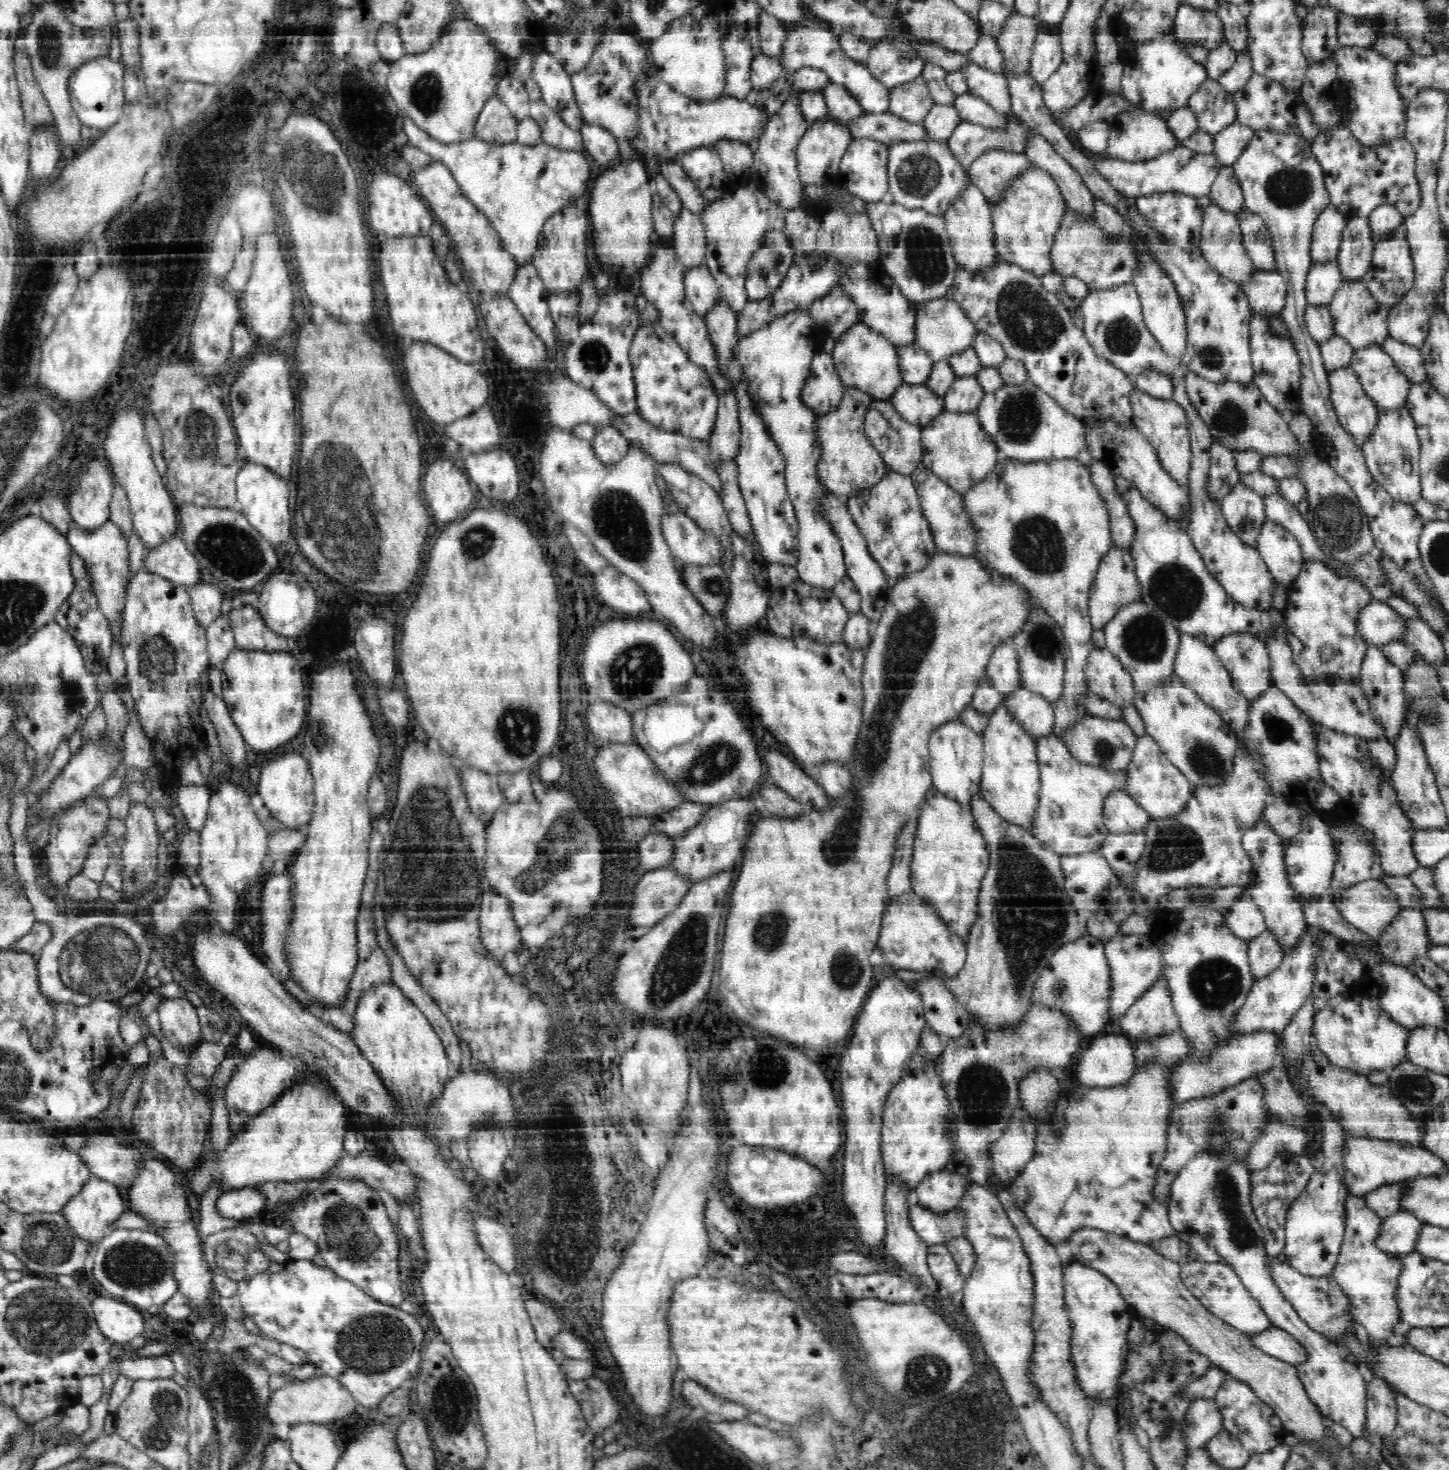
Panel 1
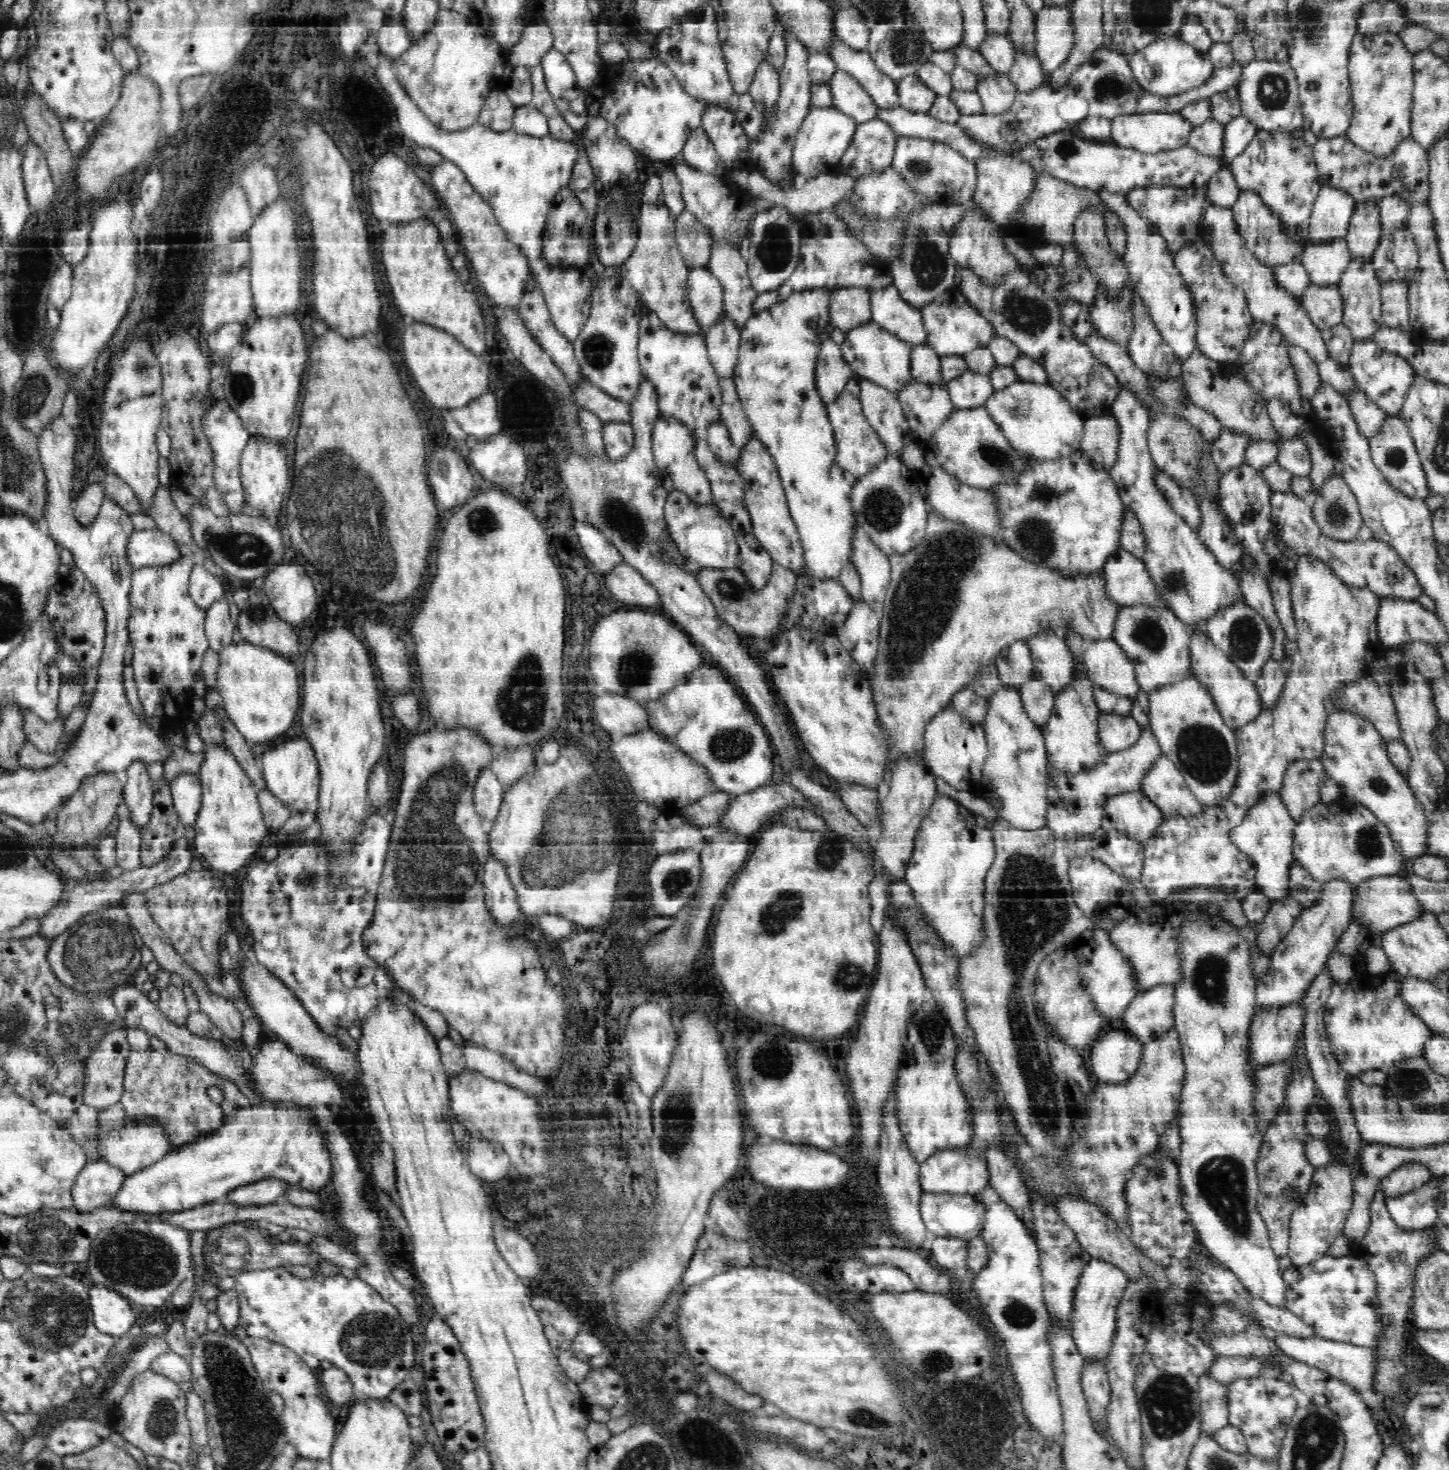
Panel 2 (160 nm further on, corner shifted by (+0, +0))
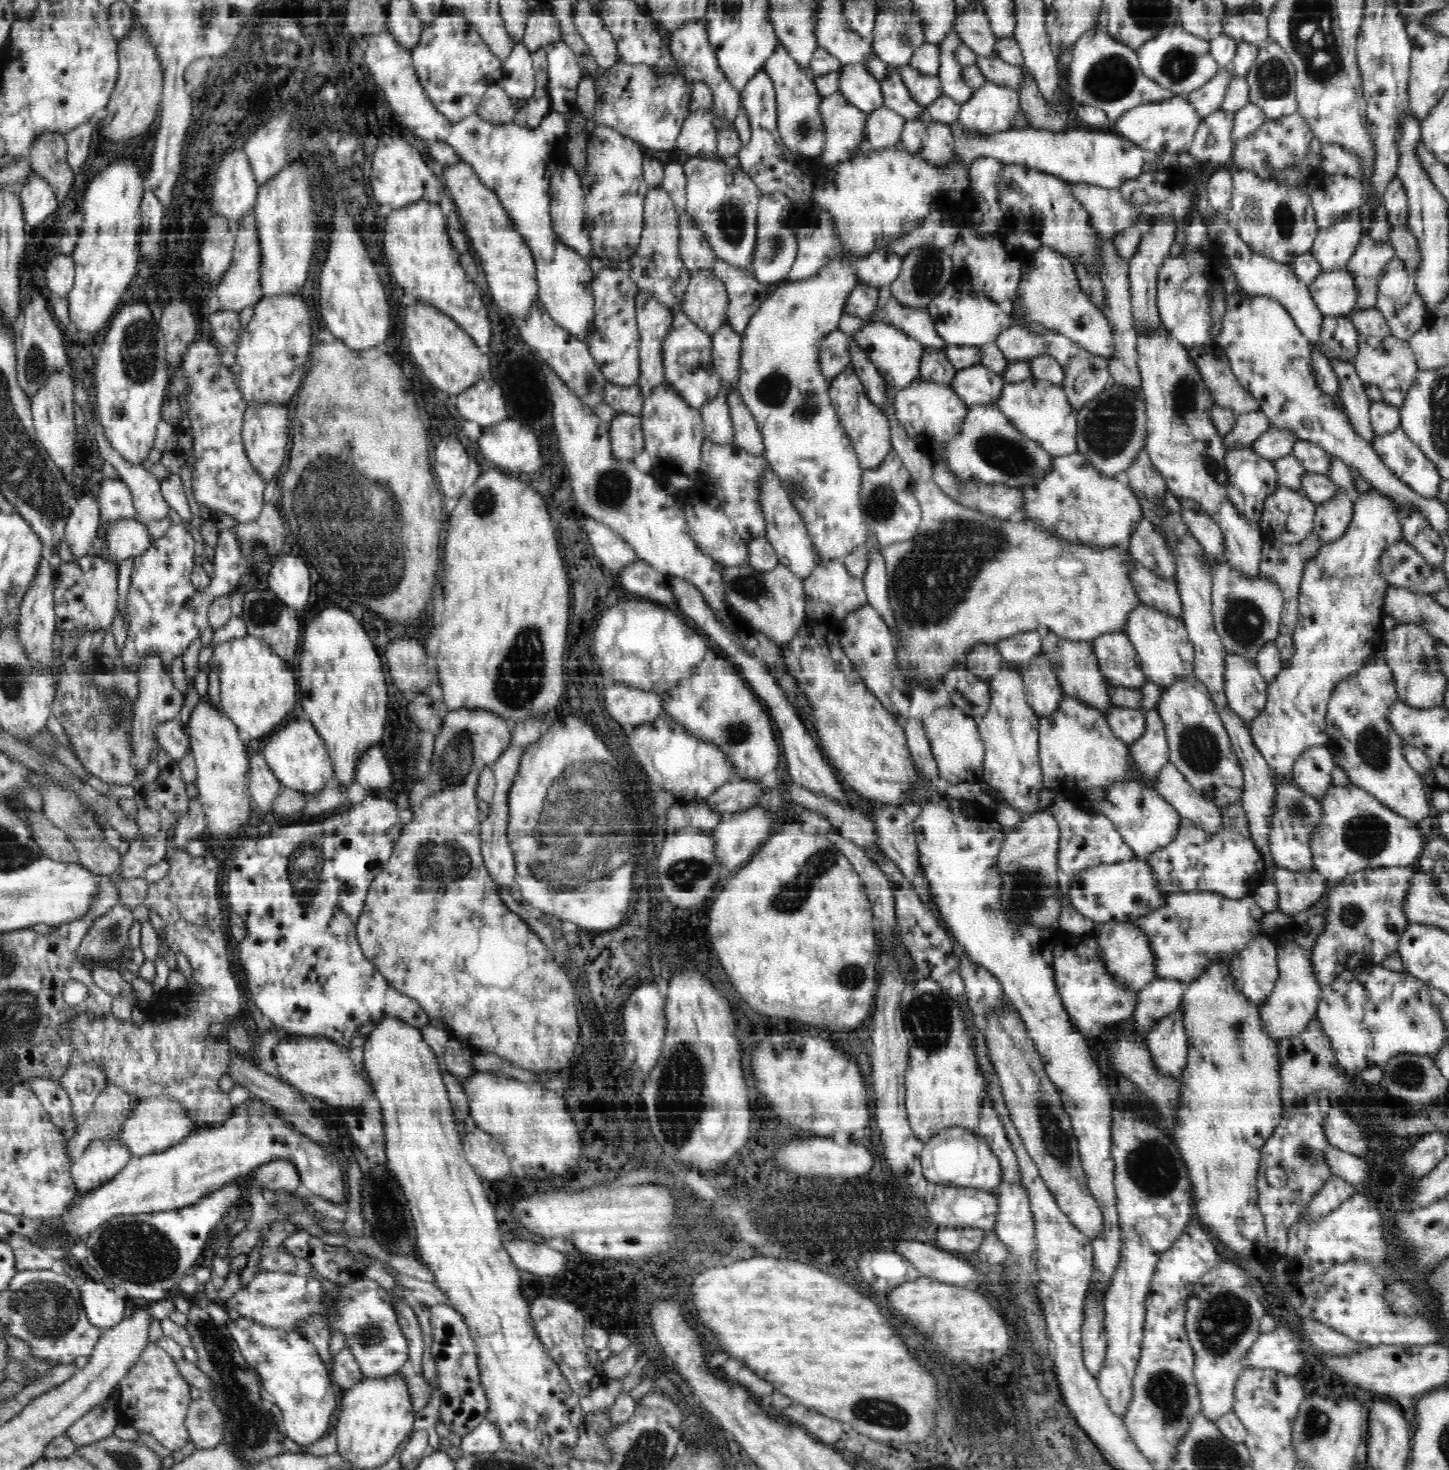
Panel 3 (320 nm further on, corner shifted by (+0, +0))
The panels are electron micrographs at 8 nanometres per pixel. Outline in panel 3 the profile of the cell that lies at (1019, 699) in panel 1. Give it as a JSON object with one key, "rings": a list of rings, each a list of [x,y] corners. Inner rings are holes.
{"rings":[[[1042,653],[1030,660],[1030,668],[1022,673],[1027,703],[1039,718],[1058,710],[1065,692],[1056,680],[1052,666]]]}

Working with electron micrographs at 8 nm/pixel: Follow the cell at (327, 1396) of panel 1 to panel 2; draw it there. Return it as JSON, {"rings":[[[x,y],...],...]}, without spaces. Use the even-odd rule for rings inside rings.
{"rings":[[[332,1367],[318,1371],[317,1375],[320,1381],[320,1393],[330,1406],[354,1402],[354,1389],[346,1372]]]}

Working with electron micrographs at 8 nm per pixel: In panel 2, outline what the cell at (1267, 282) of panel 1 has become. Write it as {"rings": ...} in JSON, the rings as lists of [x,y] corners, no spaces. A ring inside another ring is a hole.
{"rings":[[[1300,258],[1285,265],[1272,267],[1273,282],[1291,298],[1304,294],[1310,284],[1310,275],[1306,274],[1306,267],[1300,263]]]}

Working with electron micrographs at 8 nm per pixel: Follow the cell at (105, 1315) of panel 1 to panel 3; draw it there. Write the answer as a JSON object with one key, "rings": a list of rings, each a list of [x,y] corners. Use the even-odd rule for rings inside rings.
{"rings":[[[91,1280],[80,1286],[80,1293],[86,1316],[94,1326],[109,1329],[124,1318],[129,1302],[120,1291],[108,1288],[102,1281]]]}

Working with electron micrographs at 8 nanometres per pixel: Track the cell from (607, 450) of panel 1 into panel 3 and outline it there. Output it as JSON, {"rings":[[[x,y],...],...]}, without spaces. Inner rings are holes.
{"rings":[[[617,413],[610,426],[611,451],[620,460],[636,458],[645,448],[640,417]]]}

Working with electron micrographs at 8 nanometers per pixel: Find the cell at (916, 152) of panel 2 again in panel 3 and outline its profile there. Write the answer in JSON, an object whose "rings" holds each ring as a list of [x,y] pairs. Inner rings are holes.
{"rings":[[[928,114],[904,124],[900,144],[908,153],[920,155],[932,165],[947,167],[954,157],[954,136],[948,124],[933,121]]]}

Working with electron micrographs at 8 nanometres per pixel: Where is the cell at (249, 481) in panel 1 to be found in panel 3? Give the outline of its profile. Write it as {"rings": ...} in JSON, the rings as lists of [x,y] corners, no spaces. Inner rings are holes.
{"rings":[[[247,404],[242,429],[243,450],[250,460],[251,468],[263,482],[272,480],[280,474],[280,466],[286,458],[288,446],[288,411],[286,406],[269,406],[264,404],[259,408],[257,404]]]}

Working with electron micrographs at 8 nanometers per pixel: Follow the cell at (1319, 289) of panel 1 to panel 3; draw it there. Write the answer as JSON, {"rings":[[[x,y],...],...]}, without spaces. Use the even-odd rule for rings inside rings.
{"rings":[[[1354,210],[1332,227],[1319,230],[1310,254],[1324,272],[1346,269],[1362,238],[1361,210]]]}

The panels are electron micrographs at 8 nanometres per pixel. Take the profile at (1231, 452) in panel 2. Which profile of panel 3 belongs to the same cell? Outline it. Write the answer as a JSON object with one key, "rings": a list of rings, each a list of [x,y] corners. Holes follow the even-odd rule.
{"rings":[[[1264,411],[1242,415],[1238,417],[1234,428],[1222,438],[1223,450],[1228,454],[1234,447],[1250,447],[1269,429],[1271,429],[1270,419],[1266,418]]]}

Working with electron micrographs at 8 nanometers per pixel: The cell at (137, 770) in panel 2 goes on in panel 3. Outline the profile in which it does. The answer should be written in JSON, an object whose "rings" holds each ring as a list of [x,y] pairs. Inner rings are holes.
{"rings":[[[150,656],[148,660],[144,660],[144,664],[138,670],[138,697],[132,702],[133,718],[130,726],[130,745],[132,745],[137,775],[148,766],[150,750],[156,748],[155,728],[160,723],[176,718],[184,702],[184,695],[176,690],[174,682],[163,676],[162,663],[157,656]]]}

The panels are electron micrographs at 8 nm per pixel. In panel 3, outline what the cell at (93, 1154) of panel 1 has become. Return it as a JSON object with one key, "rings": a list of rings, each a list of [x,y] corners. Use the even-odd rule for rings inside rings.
{"rings":[[[159,1097],[138,1102],[130,1116],[123,1122],[122,1132],[117,1138],[119,1144],[131,1153],[131,1157],[140,1158],[140,1156],[158,1154],[176,1146],[197,1129],[174,1099]]]}

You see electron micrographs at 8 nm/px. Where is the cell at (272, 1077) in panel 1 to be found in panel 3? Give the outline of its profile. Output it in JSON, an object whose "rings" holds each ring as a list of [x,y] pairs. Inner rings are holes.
{"rings":[[[283,1037],[274,1052],[278,1072],[300,1092],[312,1094],[312,1098],[322,1098],[328,1102],[333,1111],[340,1111],[342,1108],[360,1111],[366,1094],[370,1094],[370,1088],[366,1084],[363,1067],[350,1058],[349,1045],[331,1043],[324,1037]]]}

